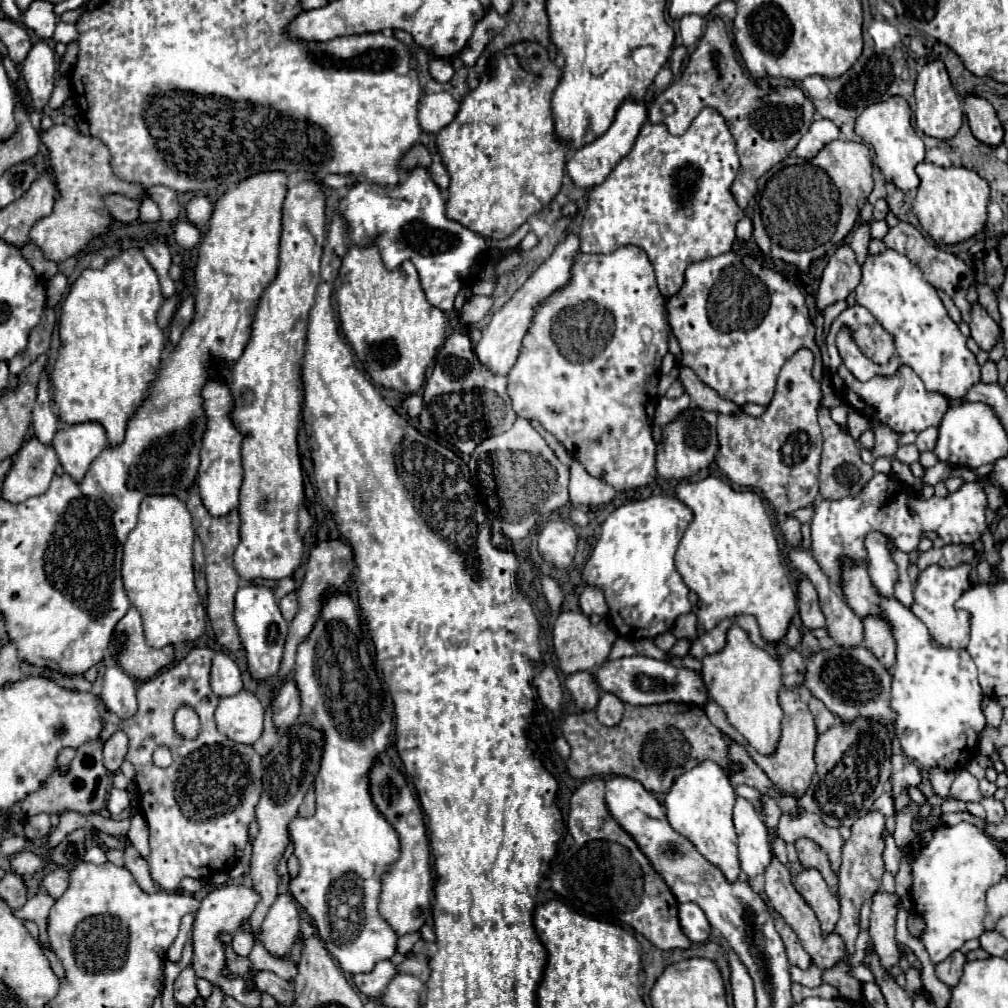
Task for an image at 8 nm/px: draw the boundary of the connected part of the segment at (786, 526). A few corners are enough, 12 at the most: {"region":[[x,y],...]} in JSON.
{"region":[[786,516],[780,524],[782,536],[794,548],[800,546],[800,522]]}

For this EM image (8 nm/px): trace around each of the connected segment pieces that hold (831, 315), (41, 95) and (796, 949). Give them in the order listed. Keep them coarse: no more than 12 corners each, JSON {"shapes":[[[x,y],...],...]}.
{"shapes":[[[844,300],[824,310],[824,332],[846,308]],[[36,40],[22,64],[34,108],[46,106],[54,50]],[[780,928],[788,962],[802,970],[810,968],[810,956],[790,928]]]}

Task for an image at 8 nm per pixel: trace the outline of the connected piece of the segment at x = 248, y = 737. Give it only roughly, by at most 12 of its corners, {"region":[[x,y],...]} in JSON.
{"region":[[252,692],[220,698],[216,724],[230,740],[254,744],[264,708]]}

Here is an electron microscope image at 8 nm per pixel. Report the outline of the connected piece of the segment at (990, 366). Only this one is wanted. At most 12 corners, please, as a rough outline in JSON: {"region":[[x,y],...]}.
{"region":[[994,362],[982,366],[982,382],[996,384],[998,372]]}

